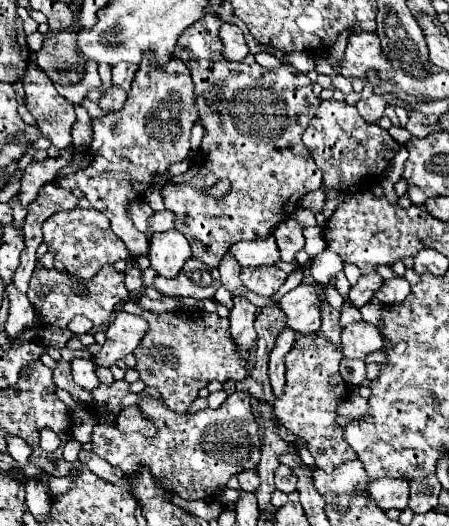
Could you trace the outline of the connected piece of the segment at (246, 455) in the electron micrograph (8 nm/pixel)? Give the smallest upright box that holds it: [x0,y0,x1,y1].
[91,391,261,499]

